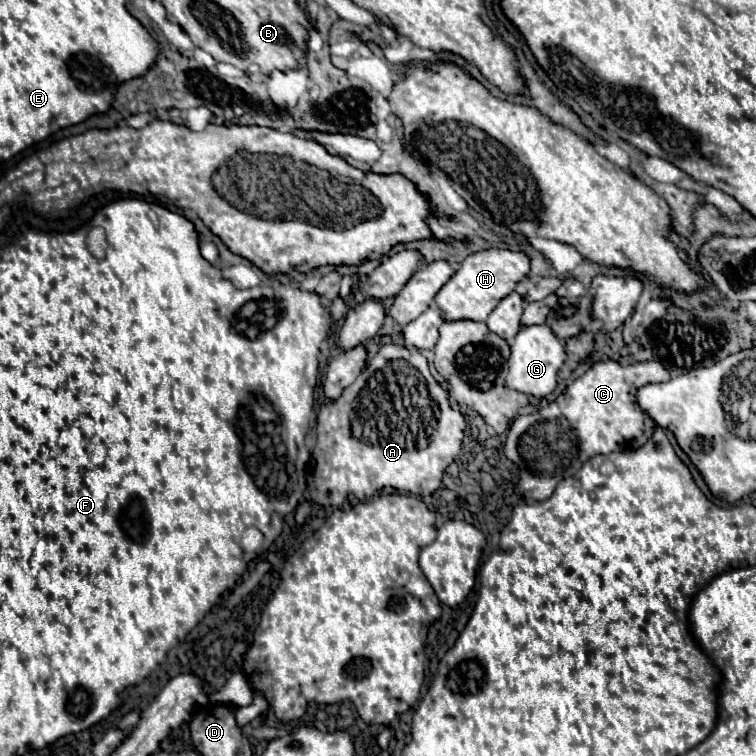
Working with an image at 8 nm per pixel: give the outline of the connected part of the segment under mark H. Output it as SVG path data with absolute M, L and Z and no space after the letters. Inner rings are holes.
M494 247L472 253L456 269L452 279L440 289L434 303L442 309L446 321L456 321L456 319L486 321L492 309L496 309L496 305L516 289L516 285L528 275L528 271L530 271L530 259L524 251Z

